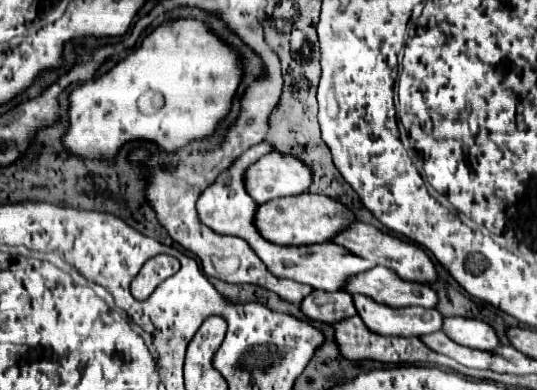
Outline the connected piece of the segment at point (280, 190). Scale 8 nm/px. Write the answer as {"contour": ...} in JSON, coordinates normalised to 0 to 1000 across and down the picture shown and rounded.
{"contour":[[[521,387],[499,392],[458,438],[462,500],[484,526],[514,505],[566,495],[577,474],[581,433],[562,408]]]}

